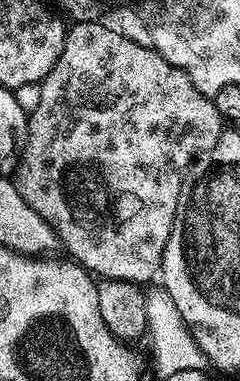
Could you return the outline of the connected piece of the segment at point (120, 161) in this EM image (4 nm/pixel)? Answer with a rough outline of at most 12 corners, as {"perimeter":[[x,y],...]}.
{"perimeter":[[103,20],[65,32],[18,166],[75,264],[160,272],[222,118]]}

